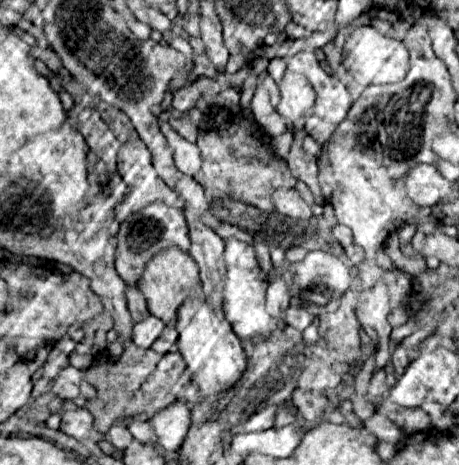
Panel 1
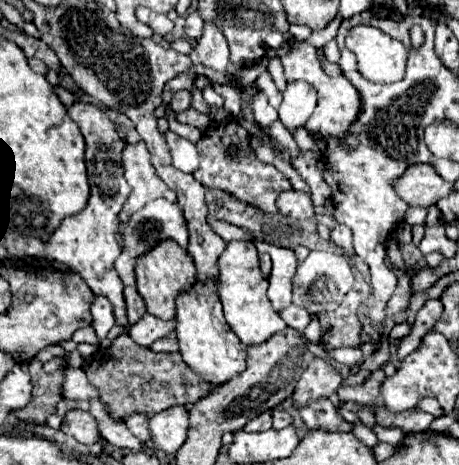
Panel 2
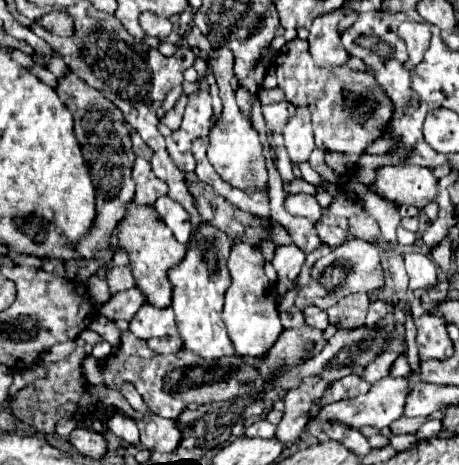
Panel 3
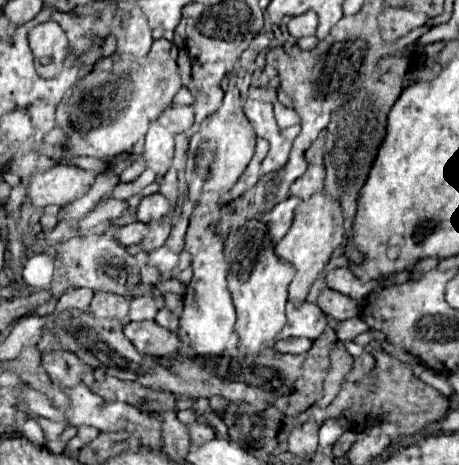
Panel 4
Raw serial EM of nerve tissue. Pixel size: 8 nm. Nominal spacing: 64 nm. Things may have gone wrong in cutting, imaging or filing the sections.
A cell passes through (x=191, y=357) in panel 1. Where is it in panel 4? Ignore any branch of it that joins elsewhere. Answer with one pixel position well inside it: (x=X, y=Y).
(x=258, y=282)

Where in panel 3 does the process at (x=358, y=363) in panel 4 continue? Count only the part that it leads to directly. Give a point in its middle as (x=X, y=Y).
(x=92, y=369)

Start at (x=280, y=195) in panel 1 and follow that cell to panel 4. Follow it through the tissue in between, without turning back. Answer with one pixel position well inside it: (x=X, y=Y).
(x=154, y=208)

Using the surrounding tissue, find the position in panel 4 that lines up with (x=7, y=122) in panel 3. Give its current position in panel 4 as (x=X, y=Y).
(x=451, y=122)

